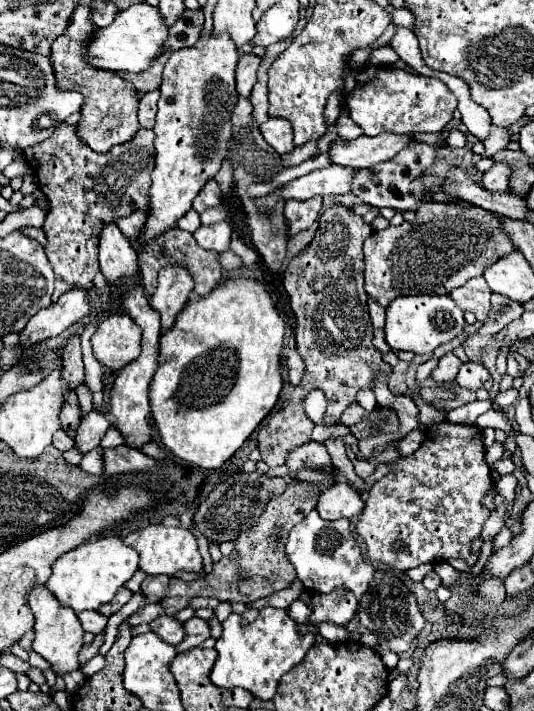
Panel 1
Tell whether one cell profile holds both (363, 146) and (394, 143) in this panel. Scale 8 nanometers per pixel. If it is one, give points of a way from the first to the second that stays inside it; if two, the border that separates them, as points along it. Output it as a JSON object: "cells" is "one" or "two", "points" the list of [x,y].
{"cells":"one","points":[[379,140]]}

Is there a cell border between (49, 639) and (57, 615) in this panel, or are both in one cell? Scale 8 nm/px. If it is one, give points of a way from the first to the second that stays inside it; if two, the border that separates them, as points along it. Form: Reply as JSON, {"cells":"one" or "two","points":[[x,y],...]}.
{"cells":"one","points":[[56,628]]}

